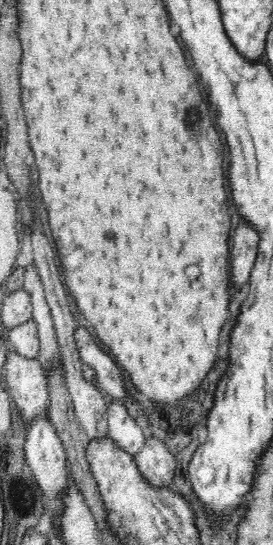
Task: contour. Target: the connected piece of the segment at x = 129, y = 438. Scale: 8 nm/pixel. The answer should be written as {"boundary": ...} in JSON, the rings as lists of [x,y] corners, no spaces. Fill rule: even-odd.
{"boundary":[[[108,399],[108,434],[118,449],[125,450],[133,457],[146,445],[148,434],[141,421],[122,404]]]}

